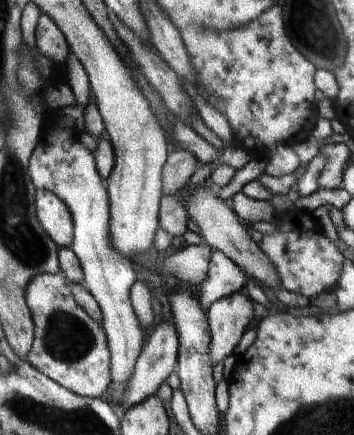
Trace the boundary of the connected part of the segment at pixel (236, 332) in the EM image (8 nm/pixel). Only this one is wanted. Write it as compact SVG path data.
M236 293L216 301L207 310L211 336L208 356L212 369L235 354L235 349L254 315L252 302L250 297Z

